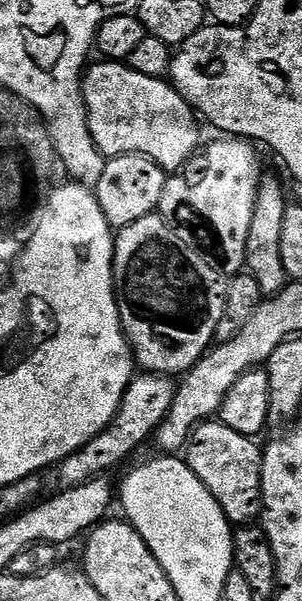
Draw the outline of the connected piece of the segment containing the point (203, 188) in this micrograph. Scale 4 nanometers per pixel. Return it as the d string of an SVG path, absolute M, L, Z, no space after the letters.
M221 136L218 139L218 142L210 144L205 154L205 171L190 188L189 202L199 217L206 218L213 225L225 249L225 258L229 261L228 273L234 275L246 269L245 245L251 232L251 216L255 216L257 186L261 183L263 171L261 158L257 155L258 147L250 139L232 136Z

